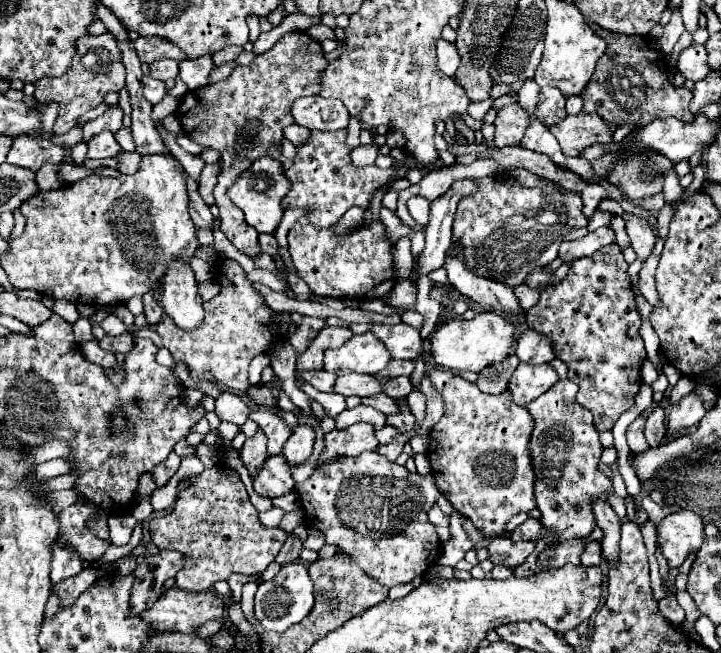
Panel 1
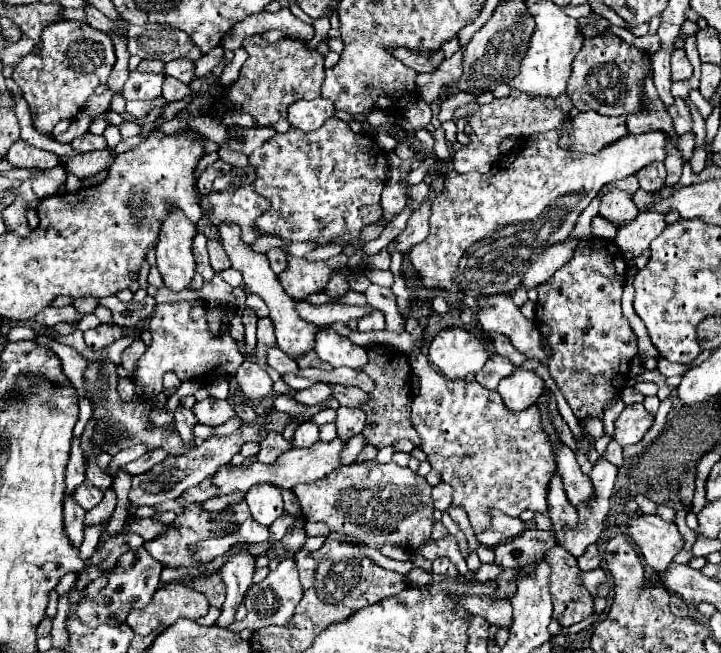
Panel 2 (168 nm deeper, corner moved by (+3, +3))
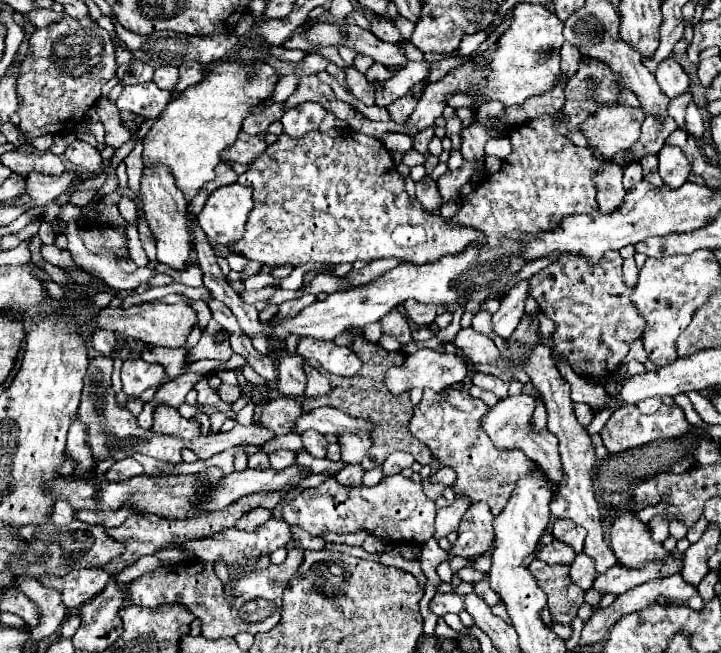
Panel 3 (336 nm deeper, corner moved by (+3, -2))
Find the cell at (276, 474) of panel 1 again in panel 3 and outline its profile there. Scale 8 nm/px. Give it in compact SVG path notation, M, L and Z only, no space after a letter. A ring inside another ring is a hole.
M264 507L252 509L250 513L246 513L246 515L238 521L236 527L242 529L242 531L254 531L256 527L264 525L268 519L272 519L272 511L268 511L268 509L264 509Z

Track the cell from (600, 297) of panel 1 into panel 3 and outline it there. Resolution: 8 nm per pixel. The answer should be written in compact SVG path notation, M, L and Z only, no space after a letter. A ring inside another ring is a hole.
M618 251L606 253L598 263L590 263L584 255L562 253L550 267L530 279L530 295L556 325L552 335L556 353L564 355L574 373L590 383L618 371L630 343L642 337L646 325L630 301L630 287L622 281L622 257Z

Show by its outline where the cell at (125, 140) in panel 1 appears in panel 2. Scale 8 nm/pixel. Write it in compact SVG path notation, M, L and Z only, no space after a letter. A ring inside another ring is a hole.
M108 126L105 129L103 136L105 137L107 146L110 149L114 149L117 144L122 141L121 134L117 126Z

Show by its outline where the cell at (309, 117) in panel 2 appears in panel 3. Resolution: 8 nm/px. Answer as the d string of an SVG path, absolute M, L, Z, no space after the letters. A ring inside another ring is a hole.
M302 103L294 109L288 109L284 115L282 115L282 125L284 125L284 131L290 135L290 137L304 137L306 133L314 131L320 127L322 119L326 117L326 109L320 105L320 103Z

